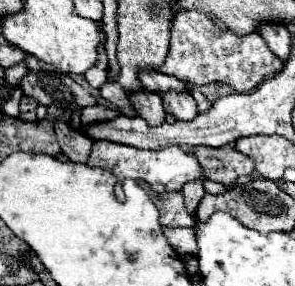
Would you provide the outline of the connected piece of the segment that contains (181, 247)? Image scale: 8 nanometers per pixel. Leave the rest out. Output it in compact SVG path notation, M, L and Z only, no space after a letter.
M164 228L164 234L170 242L170 246L180 254L180 256L196 256L196 238L192 228Z

